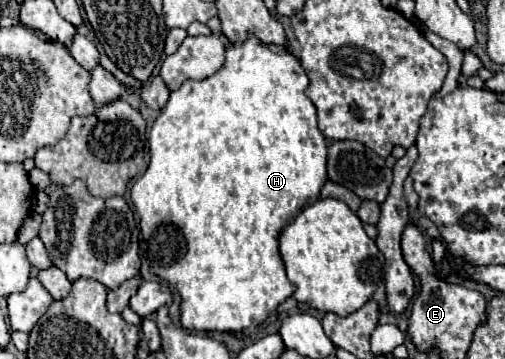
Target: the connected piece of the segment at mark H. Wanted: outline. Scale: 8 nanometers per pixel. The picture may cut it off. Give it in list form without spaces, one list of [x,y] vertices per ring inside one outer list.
[[[253,34],[241,46],[227,48],[227,60],[223,68],[205,80],[187,80],[179,90],[169,96],[167,106],[161,110],[149,131],[150,162],[147,172],[131,186],[131,200],[141,218],[141,234],[145,244],[145,258],[153,274],[177,288],[181,296],[181,326],[187,330],[203,332],[243,332],[251,326],[261,324],[279,304],[283,304],[295,292],[295,284],[285,276],[285,266],[279,256],[279,234],[305,206],[319,198],[319,192],[327,180],[327,140],[317,128],[317,110],[305,96],[309,78],[299,60],[285,48],[267,46]]]

